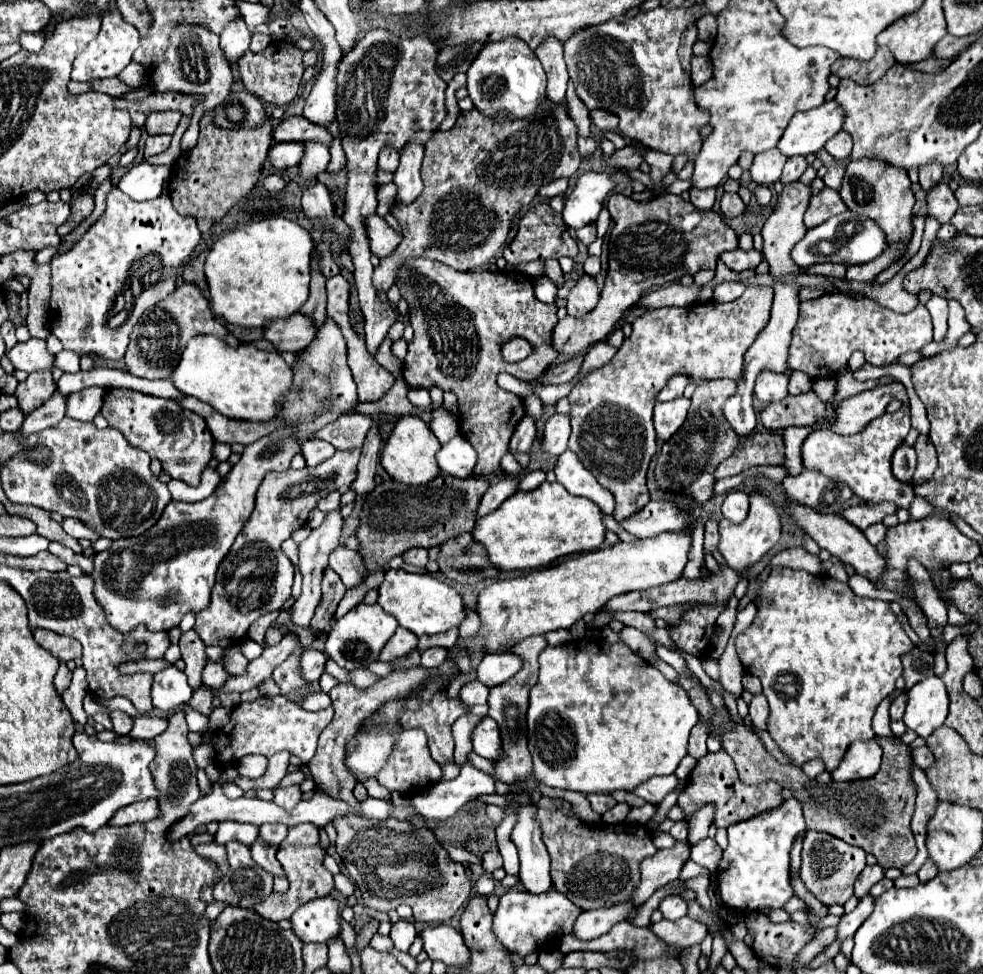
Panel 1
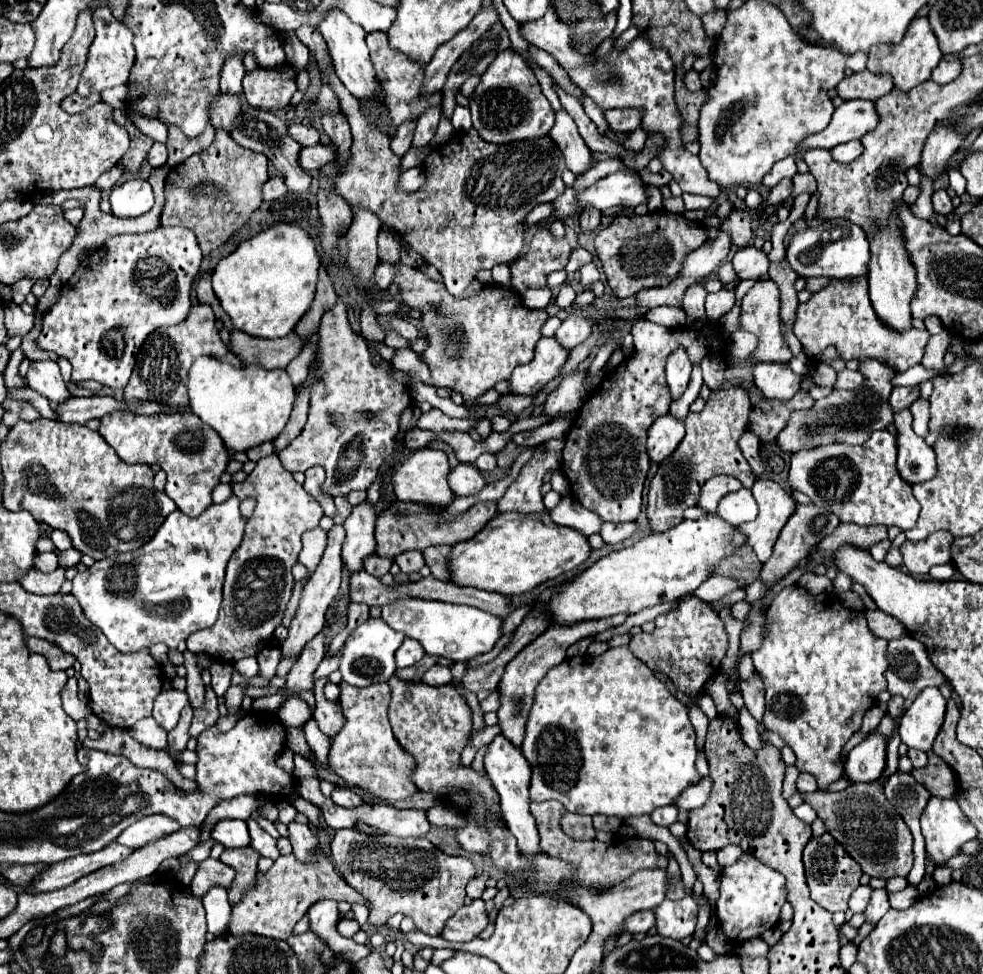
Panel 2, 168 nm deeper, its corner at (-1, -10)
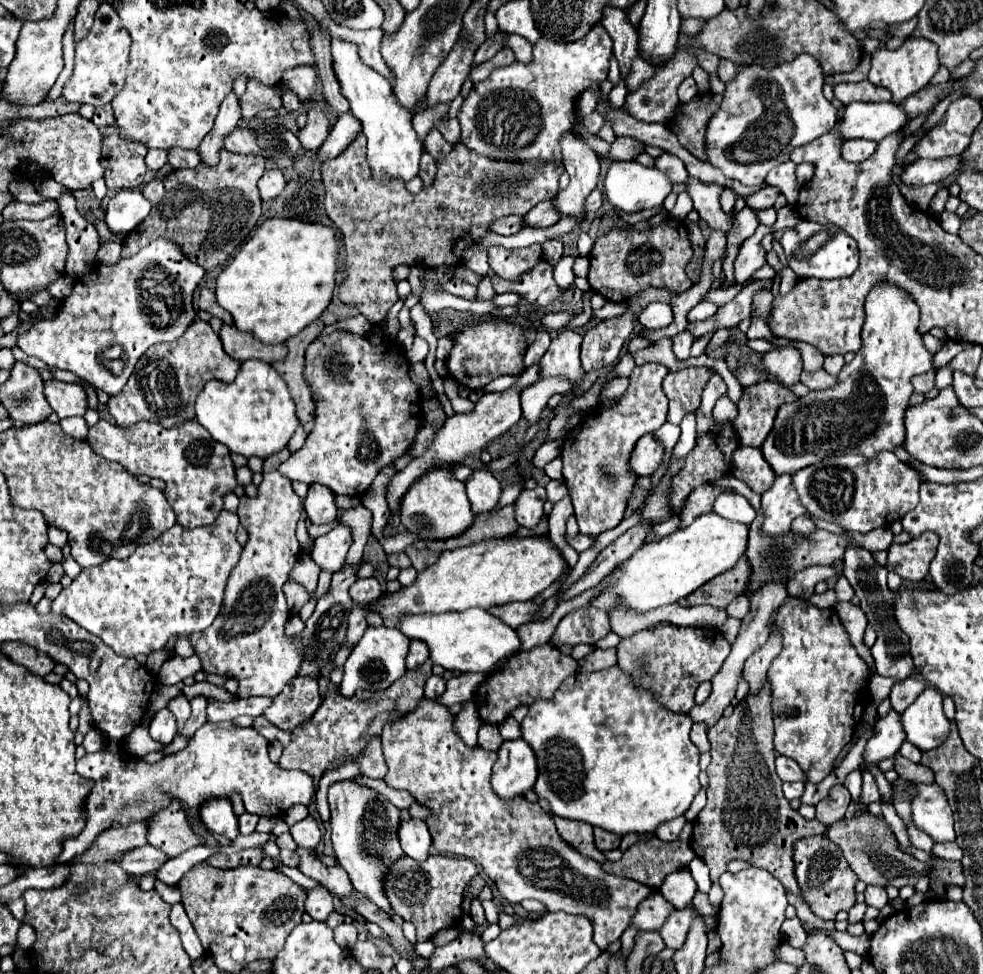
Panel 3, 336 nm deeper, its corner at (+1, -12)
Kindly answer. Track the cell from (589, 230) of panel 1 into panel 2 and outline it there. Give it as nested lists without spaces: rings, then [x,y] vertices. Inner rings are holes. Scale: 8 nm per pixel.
[[[584,210],[582,214],[580,214],[580,228],[582,228],[582,232],[584,234],[590,234],[590,232],[596,232],[598,228],[600,228],[600,212],[596,212],[596,210]]]

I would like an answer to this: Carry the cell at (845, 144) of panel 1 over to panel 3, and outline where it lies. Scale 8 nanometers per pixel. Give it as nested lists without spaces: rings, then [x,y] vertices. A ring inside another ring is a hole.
[[[846,140],[842,146],[842,158],[848,162],[862,162],[874,154],[876,146],[878,144],[870,140]]]

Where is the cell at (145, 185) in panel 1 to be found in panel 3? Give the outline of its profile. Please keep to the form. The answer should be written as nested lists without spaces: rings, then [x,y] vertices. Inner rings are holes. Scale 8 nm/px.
[[[140,190],[116,192],[106,208],[106,224],[112,234],[130,234],[148,216],[150,208]]]

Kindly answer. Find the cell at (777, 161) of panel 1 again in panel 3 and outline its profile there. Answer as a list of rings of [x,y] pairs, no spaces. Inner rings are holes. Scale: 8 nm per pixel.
[[[788,160],[788,162],[780,164],[778,168],[770,170],[766,176],[766,184],[776,186],[788,198],[790,206],[796,204],[796,200],[798,200],[798,182],[796,182],[794,170],[796,170],[796,164]]]

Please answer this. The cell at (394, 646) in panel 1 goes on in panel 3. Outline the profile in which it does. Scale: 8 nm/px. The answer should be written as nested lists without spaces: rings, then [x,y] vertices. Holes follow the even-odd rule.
[[[412,640],[410,642],[410,652],[408,652],[408,658],[406,658],[406,666],[408,670],[414,670],[418,666],[424,664],[424,660],[428,658],[428,648],[426,644],[422,644],[422,640]]]

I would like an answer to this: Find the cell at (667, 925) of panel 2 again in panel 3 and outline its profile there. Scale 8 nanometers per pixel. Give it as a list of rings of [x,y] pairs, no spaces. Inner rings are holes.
[[[688,908],[672,912],[670,918],[666,920],[666,924],[660,930],[666,946],[672,948],[672,950],[682,948],[682,944],[686,940],[686,934],[690,930],[690,924],[692,924],[692,912]]]

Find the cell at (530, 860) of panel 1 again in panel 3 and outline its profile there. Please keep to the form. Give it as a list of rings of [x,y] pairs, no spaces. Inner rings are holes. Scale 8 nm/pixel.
[[[524,740],[504,742],[492,770],[492,788],[500,798],[508,800],[524,794],[536,782],[538,766],[534,750]]]

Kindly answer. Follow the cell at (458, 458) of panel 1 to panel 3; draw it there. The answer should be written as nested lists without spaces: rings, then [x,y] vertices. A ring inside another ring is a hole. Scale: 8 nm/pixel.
[[[476,470],[466,480],[466,494],[474,514],[490,512],[498,504],[500,492],[502,492],[500,482],[488,470]]]

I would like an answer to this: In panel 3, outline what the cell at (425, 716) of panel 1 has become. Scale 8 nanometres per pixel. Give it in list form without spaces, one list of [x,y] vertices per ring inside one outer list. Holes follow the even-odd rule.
[[[424,698],[418,704],[418,710],[402,716],[402,720],[386,724],[382,732],[382,752],[388,766],[384,782],[396,790],[408,790],[418,804],[430,810],[426,824],[432,834],[432,846],[440,854],[456,854],[480,864],[486,876],[496,884],[498,892],[510,904],[534,898],[542,902],[548,912],[562,910],[566,914],[582,914],[590,918],[594,926],[594,942],[600,950],[604,950],[610,942],[616,942],[628,928],[628,922],[632,920],[638,904],[646,900],[652,890],[644,884],[638,884],[636,880],[602,872],[602,866],[596,860],[580,854],[558,836],[554,820],[538,806],[538,802],[528,802],[524,796],[502,800],[490,784],[490,772],[496,762],[496,754],[486,752],[480,746],[468,748],[454,732],[452,722],[454,716],[446,706]]]

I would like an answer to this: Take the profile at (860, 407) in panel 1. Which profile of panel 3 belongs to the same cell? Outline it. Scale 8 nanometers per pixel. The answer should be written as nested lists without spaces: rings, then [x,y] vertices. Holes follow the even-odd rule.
[[[930,370],[930,372],[924,372],[924,374],[916,376],[914,378],[914,392],[922,392],[922,394],[930,392],[934,388],[934,376],[936,376],[934,372],[936,370]]]

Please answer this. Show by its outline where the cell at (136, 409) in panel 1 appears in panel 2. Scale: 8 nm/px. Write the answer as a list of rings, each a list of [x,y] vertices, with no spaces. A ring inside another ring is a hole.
[[[110,412],[100,422],[98,432],[124,462],[148,466],[158,464],[168,474],[164,492],[184,514],[198,516],[212,504],[210,492],[220,482],[220,474],[224,472],[230,456],[216,430],[200,422],[196,414],[136,416],[132,412]]]

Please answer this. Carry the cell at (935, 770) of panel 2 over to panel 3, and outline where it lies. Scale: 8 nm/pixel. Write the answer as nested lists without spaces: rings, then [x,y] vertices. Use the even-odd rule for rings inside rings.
[[[896,754],[894,756],[894,770],[906,778],[906,780],[912,780],[912,782],[924,782],[924,784],[932,784],[934,782],[934,772],[922,764],[914,764],[910,762],[908,758]]]

